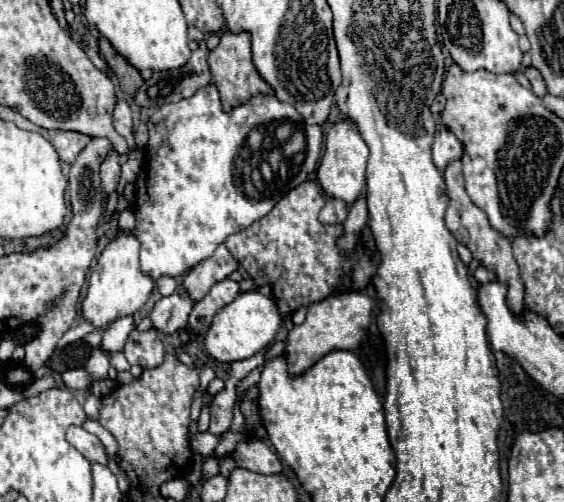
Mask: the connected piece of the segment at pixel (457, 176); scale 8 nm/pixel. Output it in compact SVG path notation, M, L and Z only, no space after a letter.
M452 160L446 170L444 170L444 182L446 182L446 196L450 198L448 202L448 210L446 210L446 226L448 230L468 246L468 250L472 252L474 258L478 258L482 262L482 266L490 268L496 272L498 282L508 284L508 306L514 312L520 312L524 308L524 284L520 280L518 274L518 266L516 260L512 256L512 248L510 248L510 240L500 234L498 230L494 230L488 222L488 216L468 198L466 190L464 190L464 178L462 178L462 162L460 160Z

